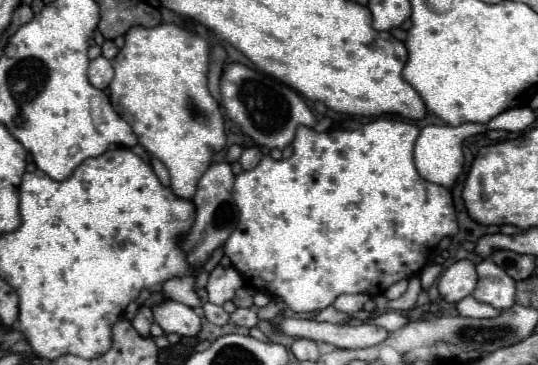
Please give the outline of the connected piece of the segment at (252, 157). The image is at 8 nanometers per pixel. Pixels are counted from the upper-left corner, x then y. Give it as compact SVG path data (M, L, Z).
M246 147L244 153L242 153L242 157L240 157L240 165L244 169L250 169L250 167L256 167L260 163L260 159L262 159L260 147Z

